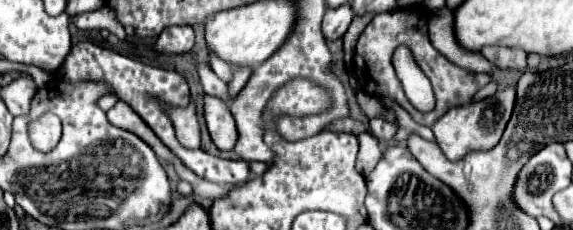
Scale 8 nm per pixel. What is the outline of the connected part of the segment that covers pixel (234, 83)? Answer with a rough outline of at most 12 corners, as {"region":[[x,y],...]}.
{"region":[[232,67],[228,93],[234,99],[248,83],[250,67]]}

